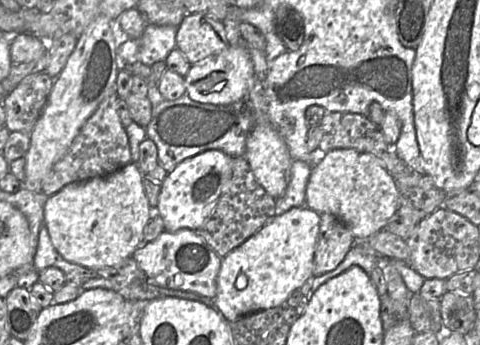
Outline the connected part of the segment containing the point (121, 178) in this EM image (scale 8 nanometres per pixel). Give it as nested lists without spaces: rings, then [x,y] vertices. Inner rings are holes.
[[[130,162],[109,175],[70,183],[47,197],[44,224],[57,252],[65,260],[95,271],[131,258],[144,243],[144,228],[151,219],[142,180],[137,164]]]

